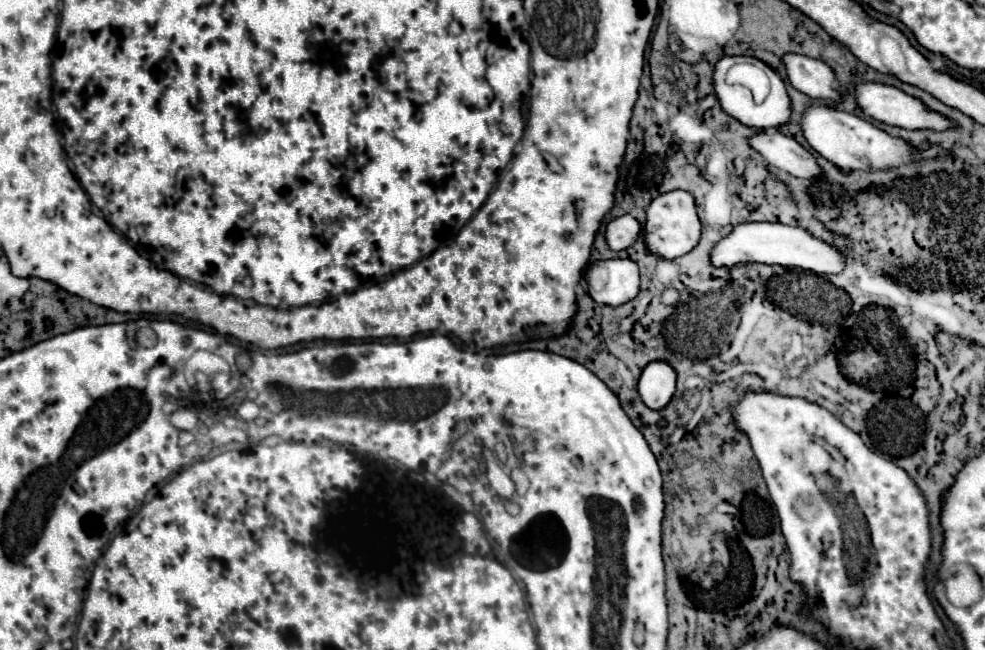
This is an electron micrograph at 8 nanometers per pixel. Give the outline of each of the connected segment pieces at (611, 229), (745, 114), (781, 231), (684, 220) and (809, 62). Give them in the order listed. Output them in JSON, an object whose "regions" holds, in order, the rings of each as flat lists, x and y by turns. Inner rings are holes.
{"regions":[[[631,214,615,218,607,224,607,244,611,250,621,252,631,248,641,234,641,224]],[[725,56,725,58,721,58,721,60,715,64,713,82,715,82,715,92,717,92,717,98,719,98,721,106,723,106,723,110,725,110,729,116,737,118,737,120,739,120,741,124,745,124,745,126,751,126,751,128,757,128,757,130,779,128,779,126,787,124,789,118,791,118,791,100,789,100,789,94,787,94,787,90,785,90,783,80,779,78,779,74,777,74,773,68,769,68,767,64,763,64,763,62,757,60,757,58,749,58,749,56],[739,62,755,64,755,66,759,66,761,70,765,70,765,74,769,76,769,80,771,80,771,92,769,92,769,96,765,98,763,104,755,104,753,98,751,98,751,92,749,92,747,88,743,88,743,86,727,86,727,84,725,84,727,68,733,66,733,64,739,64]],[[751,222,751,224,735,226,729,236,717,242,711,252,711,260,715,266,763,262,763,264,779,264,785,268,797,266,803,270,811,270,815,274,839,274,845,268,847,256,833,244,821,238,815,238,813,234,809,234,807,230,799,226,785,226,775,222]],[[673,190,667,194,661,194,659,198,655,198,651,202,651,206,647,208,647,224,645,224,645,242,647,248,667,260,679,258,687,252,691,252,701,238,701,220,697,216,697,206,695,206,695,198,691,192,685,190]],[[785,54,783,64,787,68,789,82,795,90,807,94,813,100,839,102,843,100,843,92,835,88,837,76,829,64,823,60,815,60,801,54]]]}

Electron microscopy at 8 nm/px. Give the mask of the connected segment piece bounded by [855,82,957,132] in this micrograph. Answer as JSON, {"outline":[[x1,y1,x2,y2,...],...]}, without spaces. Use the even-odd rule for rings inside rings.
{"outline":[[865,82,855,88,855,96,857,96,859,106,865,110,865,114,869,114,871,118,875,118,879,122,891,124,891,126,899,126,899,128,907,128,907,130,935,130,935,132,943,132,943,130,957,126,957,122,951,122,951,118,947,118,945,114,935,114,935,110,927,110,927,106,923,106,923,102,919,102,919,98,905,94,903,90,899,90,895,86]]}

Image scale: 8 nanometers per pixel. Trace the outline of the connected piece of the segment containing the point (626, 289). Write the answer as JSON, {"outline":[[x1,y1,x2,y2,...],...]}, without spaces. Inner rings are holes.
{"outline":[[613,258,593,262,585,272,585,280,589,284,591,298,599,306,621,306,631,302,641,290,639,266,633,260]]}

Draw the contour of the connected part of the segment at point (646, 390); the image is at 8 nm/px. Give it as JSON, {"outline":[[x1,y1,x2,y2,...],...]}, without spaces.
{"outline":[[663,360,649,362,639,378,639,394,643,402,653,408,661,410,669,404,669,400,675,394,675,384,677,384,677,372,673,366,669,366]]}

